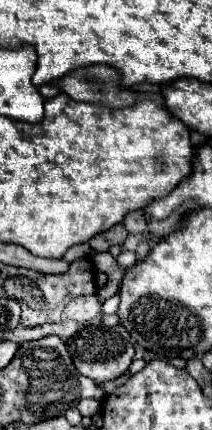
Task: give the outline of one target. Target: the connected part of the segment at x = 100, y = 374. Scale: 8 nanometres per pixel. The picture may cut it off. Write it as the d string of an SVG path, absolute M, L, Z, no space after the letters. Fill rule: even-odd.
M85 326L67 340L67 350L69 350L69 354L73 358L73 364L79 370L79 374L95 380L97 384L119 378L121 374L127 372L127 368L133 360L131 336L127 334L127 330L123 326L115 326L115 328Z

